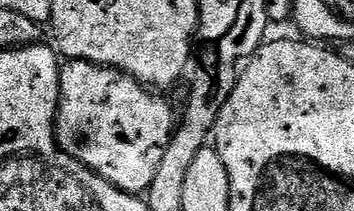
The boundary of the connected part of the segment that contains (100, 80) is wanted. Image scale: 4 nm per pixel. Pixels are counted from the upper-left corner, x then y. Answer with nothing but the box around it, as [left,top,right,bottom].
[54,60,174,193]

